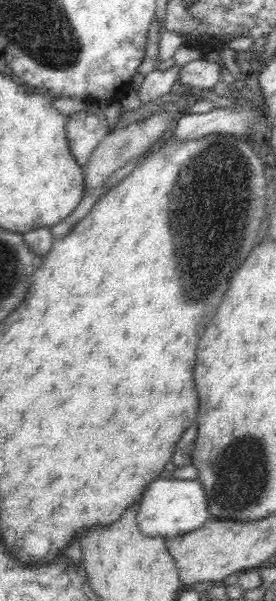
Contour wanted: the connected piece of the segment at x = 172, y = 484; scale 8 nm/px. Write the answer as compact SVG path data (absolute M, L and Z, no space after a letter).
M174 475L169 479L156 478L141 494L137 521L146 536L164 536L166 539L200 528L211 516L206 491L200 480Z

